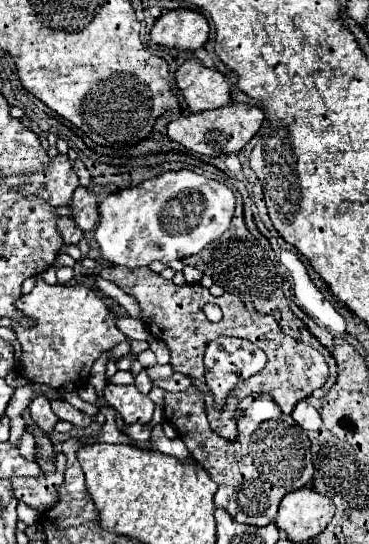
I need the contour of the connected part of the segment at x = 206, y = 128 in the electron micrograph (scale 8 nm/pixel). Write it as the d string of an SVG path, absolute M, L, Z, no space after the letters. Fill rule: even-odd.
M231 103L227 107L215 109L215 111L205 111L205 113L193 113L189 117L179 117L169 123L169 139L183 145L185 149L199 153L199 155L209 155L209 157L221 157L229 153L239 153L251 137L259 131L265 115L261 109L245 105L245 103Z

